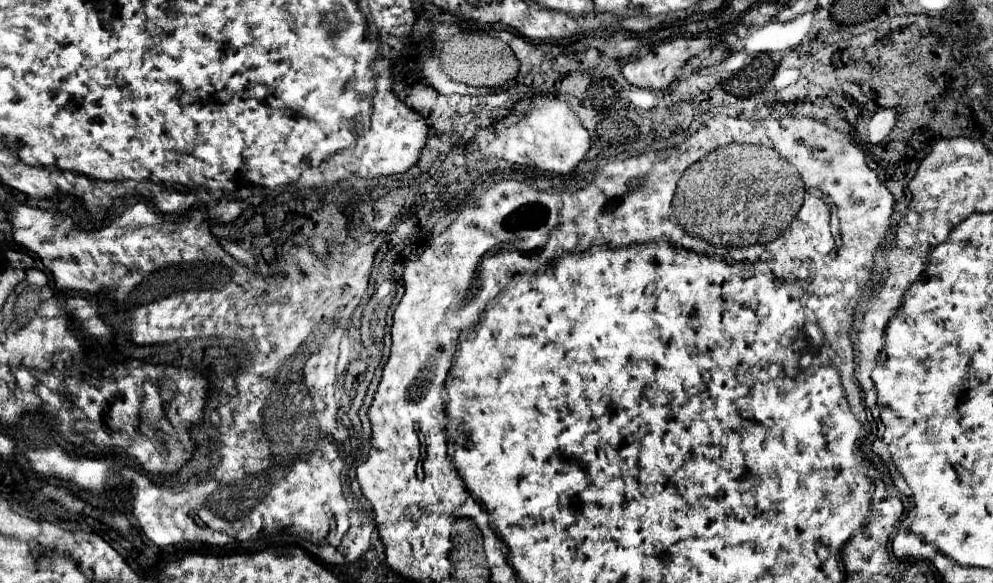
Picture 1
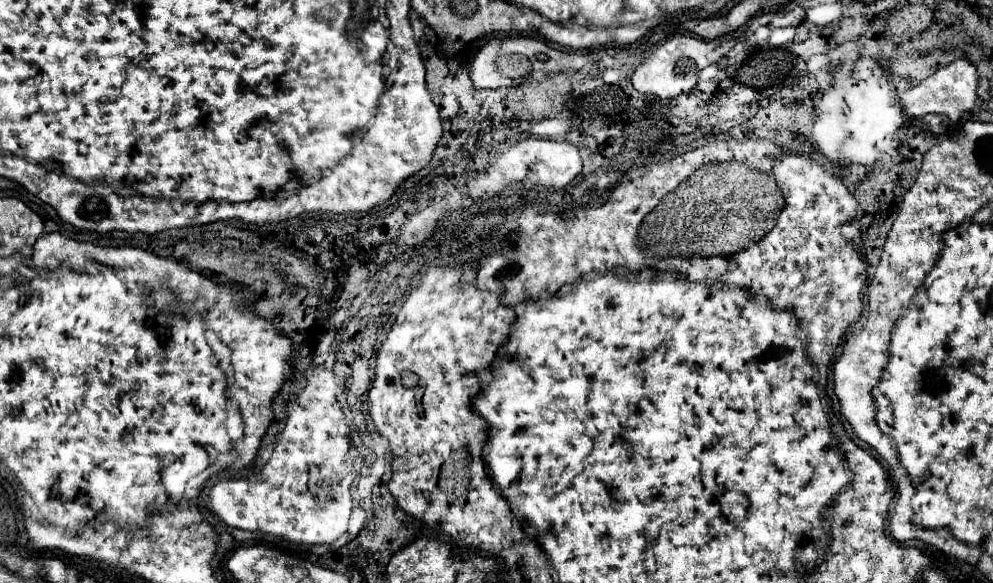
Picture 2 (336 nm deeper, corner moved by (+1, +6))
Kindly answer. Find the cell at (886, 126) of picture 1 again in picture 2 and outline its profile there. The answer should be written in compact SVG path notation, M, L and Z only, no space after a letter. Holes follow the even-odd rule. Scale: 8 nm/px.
M957 59L951 65L937 69L931 77L923 79L919 85L903 91L899 95L899 105L905 113L905 117L909 117L909 119L917 119L927 113L941 113L941 115L947 115L953 123L957 123L959 117L973 107L975 97L977 97L975 91L977 91L975 65L971 65L965 59Z

